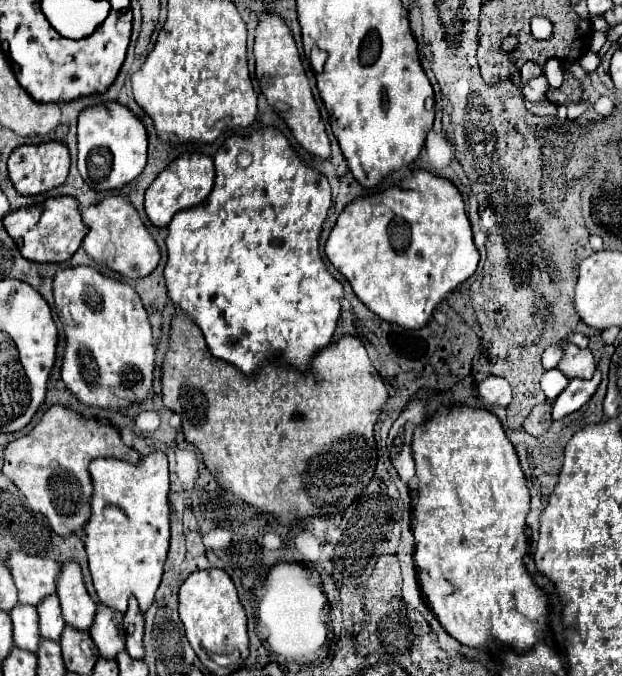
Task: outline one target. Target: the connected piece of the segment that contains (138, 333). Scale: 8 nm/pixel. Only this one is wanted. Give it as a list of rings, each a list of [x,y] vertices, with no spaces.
[[[76,265],[56,273],[54,301],[64,325],[64,385],[90,407],[130,407],[148,397],[154,373],[152,329],[134,287],[102,275],[96,267]]]

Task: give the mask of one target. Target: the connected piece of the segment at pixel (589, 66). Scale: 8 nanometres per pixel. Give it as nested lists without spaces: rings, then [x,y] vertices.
[[[588,51],[588,53],[584,53],[584,55],[578,59],[578,63],[580,63],[580,67],[582,67],[586,73],[592,73],[592,71],[596,71],[596,67],[598,67],[598,63],[600,63],[600,57],[598,57],[596,53]]]

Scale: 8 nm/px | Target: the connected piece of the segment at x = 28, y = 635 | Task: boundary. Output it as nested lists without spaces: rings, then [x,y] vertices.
[[[16,603],[16,609],[10,613],[12,627],[14,627],[14,643],[26,651],[38,651],[40,643],[40,629],[38,629],[38,613],[32,605]]]

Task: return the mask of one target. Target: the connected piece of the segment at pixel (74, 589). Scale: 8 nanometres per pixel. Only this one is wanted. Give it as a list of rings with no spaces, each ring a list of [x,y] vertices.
[[[64,561],[60,571],[62,573],[56,581],[56,595],[60,599],[64,621],[74,625],[76,629],[88,631],[94,621],[96,605],[84,587],[80,565],[76,561]]]

